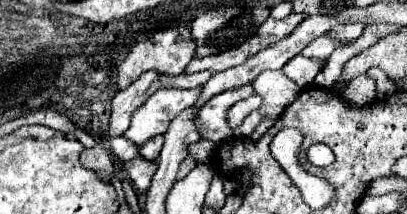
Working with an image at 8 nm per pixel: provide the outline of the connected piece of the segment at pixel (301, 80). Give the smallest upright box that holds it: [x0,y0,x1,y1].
[283,56,321,88]

